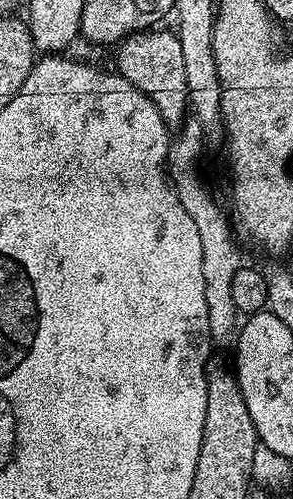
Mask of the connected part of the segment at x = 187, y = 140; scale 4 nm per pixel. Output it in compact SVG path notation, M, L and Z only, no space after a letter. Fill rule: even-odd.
M194 117L186 118L178 128L179 135L171 140L170 149L166 153L167 175L175 187L178 200L189 214L200 234L202 249L202 272L205 282L205 303L209 312L209 329L214 342L225 340L234 332L239 321L236 306L233 305L233 276L241 266L239 253L235 249L234 228L230 218L213 201L210 193L203 187L197 175L197 161L203 151L205 132L202 125ZM180 130L180 131L179 131ZM203 138L203 139L202 139ZM237 321L237 322L236 322Z

